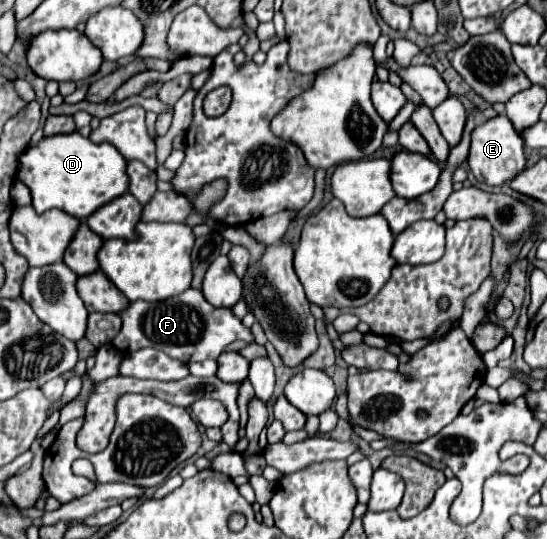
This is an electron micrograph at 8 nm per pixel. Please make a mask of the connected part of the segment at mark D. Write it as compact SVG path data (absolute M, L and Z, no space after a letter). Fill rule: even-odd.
M78 131L68 135L42 137L36 145L28 145L20 153L16 179L22 181L32 195L32 207L36 213L48 209L62 209L64 213L86 219L100 205L124 195L128 191L126 161L108 143L92 143Z

